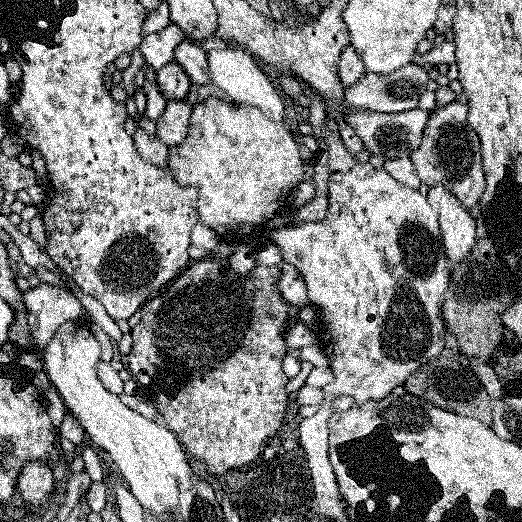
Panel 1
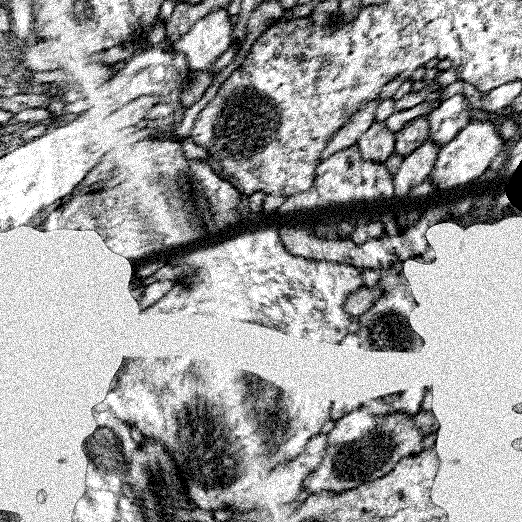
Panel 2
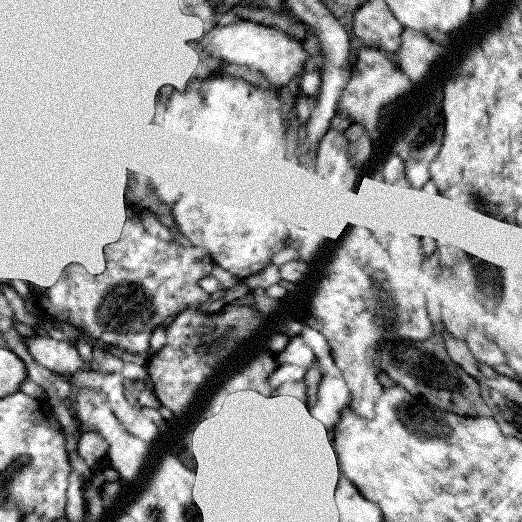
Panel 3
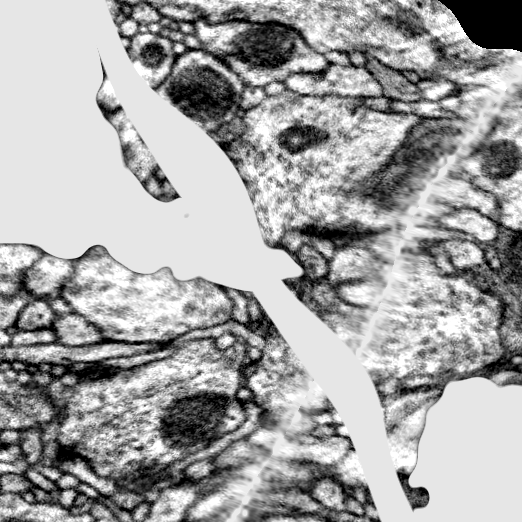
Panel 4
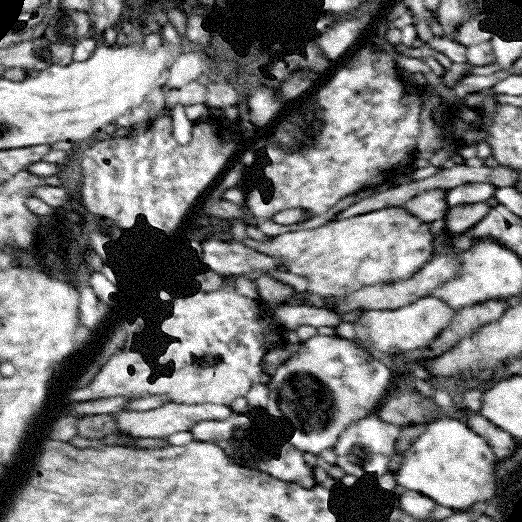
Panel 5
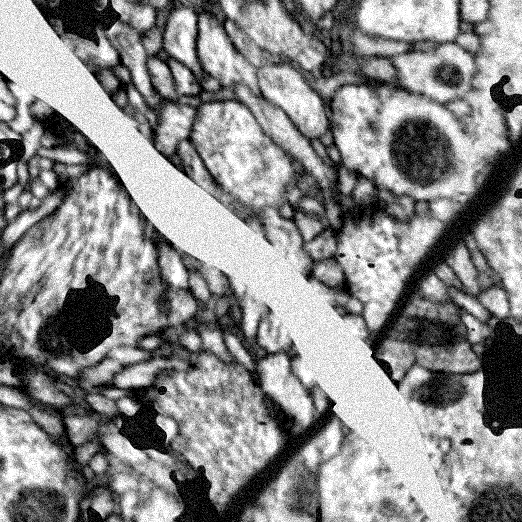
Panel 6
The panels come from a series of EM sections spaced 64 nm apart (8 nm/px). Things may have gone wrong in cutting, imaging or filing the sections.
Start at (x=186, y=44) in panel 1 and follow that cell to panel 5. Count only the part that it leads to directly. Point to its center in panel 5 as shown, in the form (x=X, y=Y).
(x=391, y=296)

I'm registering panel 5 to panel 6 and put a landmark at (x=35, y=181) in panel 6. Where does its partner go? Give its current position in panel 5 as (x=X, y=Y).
(x=424, y=62)

